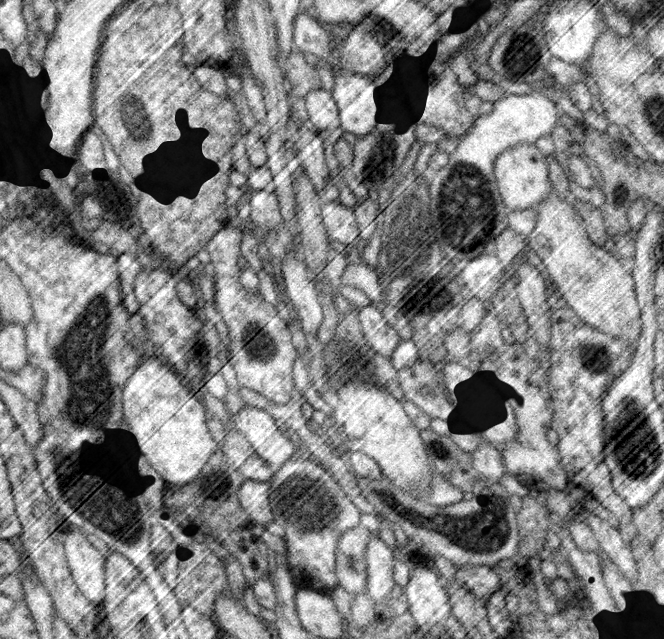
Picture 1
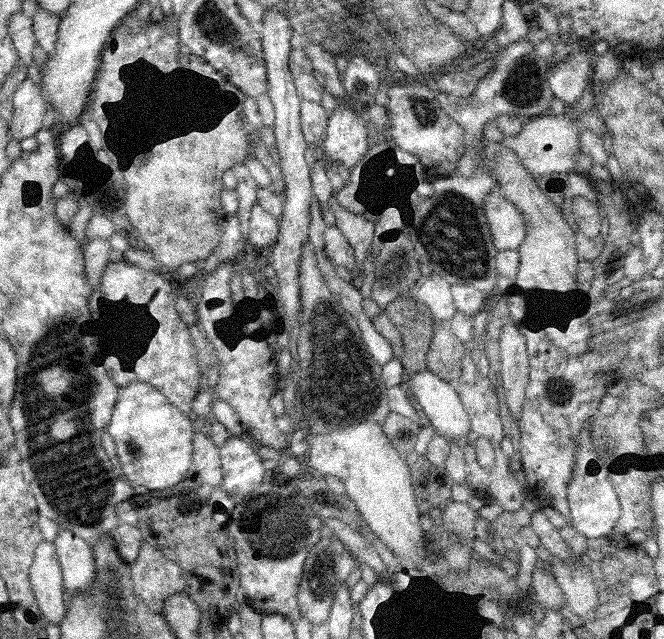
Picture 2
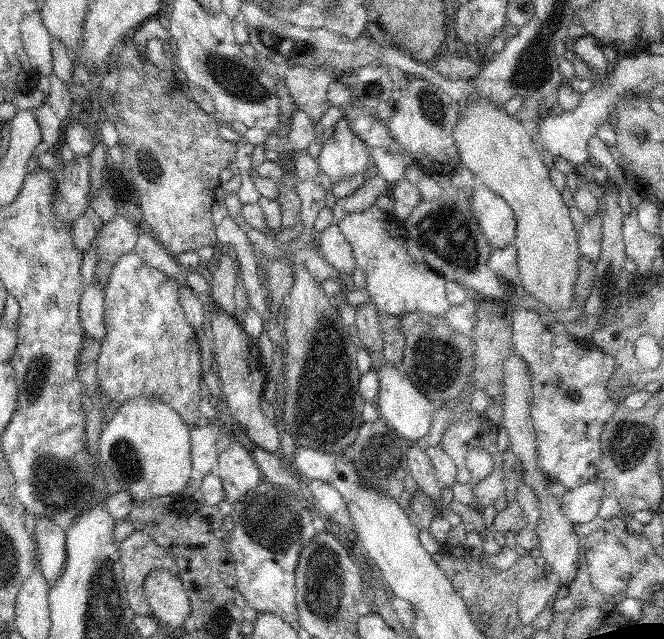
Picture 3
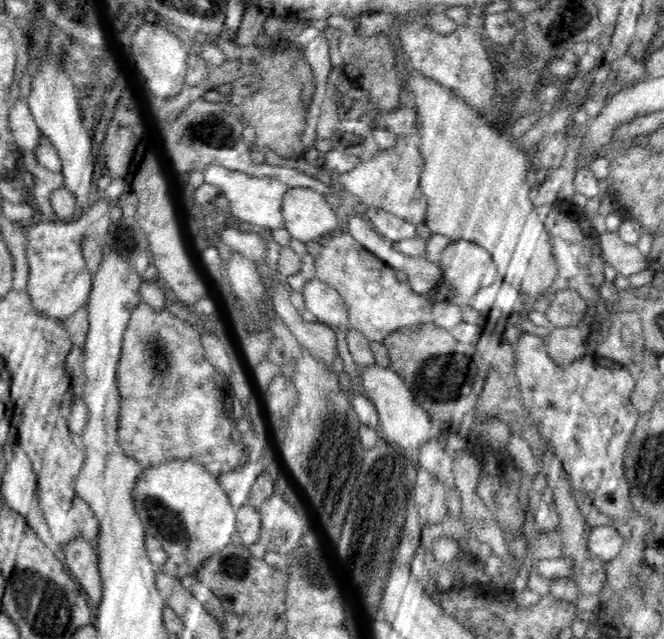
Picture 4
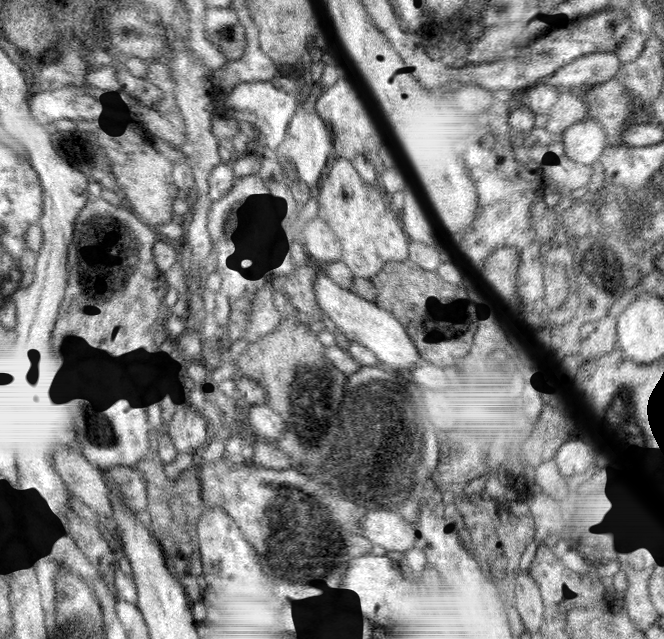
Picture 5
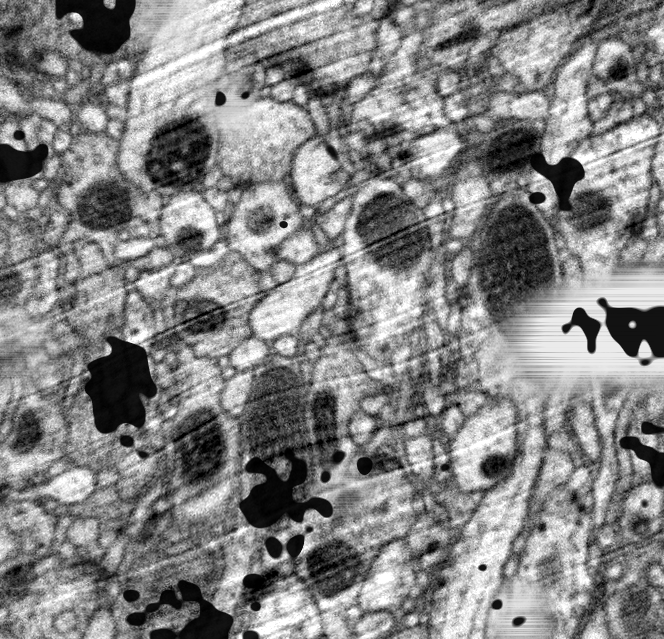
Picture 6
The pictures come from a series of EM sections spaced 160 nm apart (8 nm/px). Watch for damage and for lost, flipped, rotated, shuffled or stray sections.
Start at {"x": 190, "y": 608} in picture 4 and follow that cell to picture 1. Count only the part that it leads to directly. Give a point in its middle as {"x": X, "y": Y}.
{"x": 230, "y": 618}

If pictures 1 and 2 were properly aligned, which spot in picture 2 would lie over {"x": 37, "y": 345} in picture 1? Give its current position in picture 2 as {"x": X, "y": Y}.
{"x": 21, "y": 337}

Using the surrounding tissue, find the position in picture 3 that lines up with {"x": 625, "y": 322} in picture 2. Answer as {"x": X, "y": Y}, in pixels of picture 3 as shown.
{"x": 637, "y": 319}

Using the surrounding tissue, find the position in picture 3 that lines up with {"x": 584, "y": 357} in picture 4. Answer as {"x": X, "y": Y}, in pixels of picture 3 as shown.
{"x": 581, "y": 346}

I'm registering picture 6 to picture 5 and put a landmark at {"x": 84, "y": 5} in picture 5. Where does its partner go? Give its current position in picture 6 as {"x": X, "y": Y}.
{"x": 494, "y": 9}

